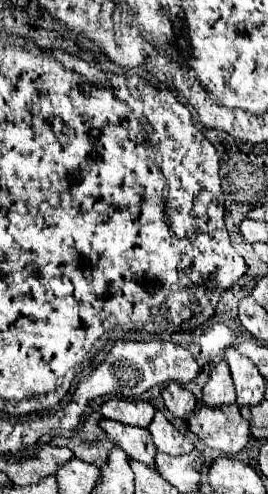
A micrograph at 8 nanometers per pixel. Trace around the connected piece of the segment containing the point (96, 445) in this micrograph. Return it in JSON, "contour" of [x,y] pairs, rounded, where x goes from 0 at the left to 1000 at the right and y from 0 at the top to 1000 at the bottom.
{"contour":[[[336,836],[321,852],[299,860],[291,872],[276,872],[269,885],[239,889],[239,901],[269,909],[269,917],[328,937],[351,937],[381,945],[403,933],[410,913],[433,905],[388,872],[373,872],[373,836]]]}

